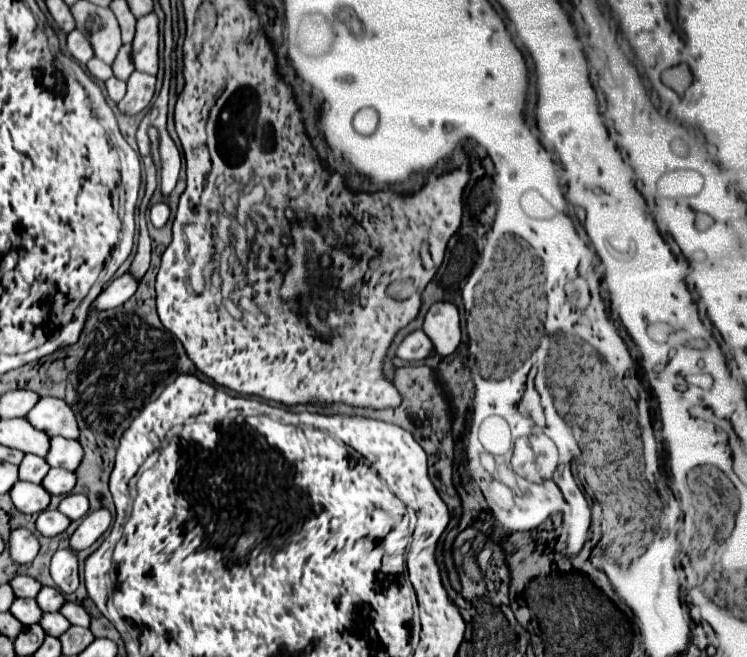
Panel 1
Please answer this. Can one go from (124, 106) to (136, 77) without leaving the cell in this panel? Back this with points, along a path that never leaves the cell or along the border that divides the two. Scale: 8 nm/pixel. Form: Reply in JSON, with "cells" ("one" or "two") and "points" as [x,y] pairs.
{"cells":"one","points":[[127,99]]}

